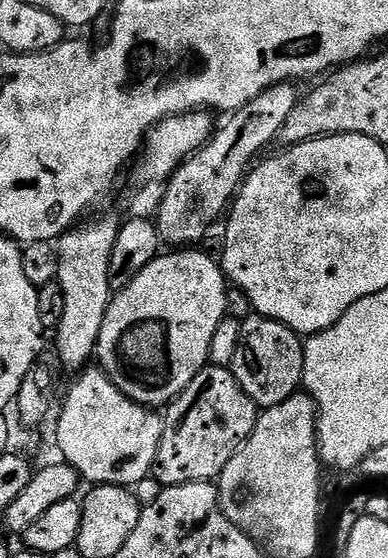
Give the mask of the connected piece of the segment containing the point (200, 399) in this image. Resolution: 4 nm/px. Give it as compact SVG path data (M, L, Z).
M210 365L204 367L166 408L161 445L153 468L154 482L164 488L218 480L225 465L229 465L229 457L233 457L249 437L256 418L255 403L243 392L231 370Z

